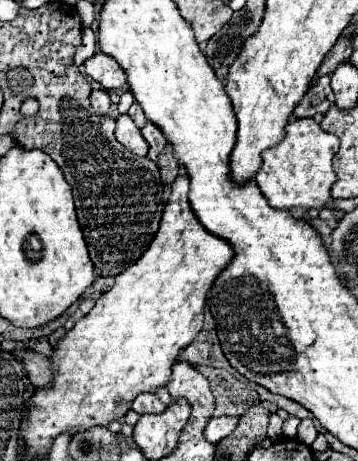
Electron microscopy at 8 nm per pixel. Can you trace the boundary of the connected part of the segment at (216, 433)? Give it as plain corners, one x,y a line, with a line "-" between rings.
228,416
212,418
204,428
204,438
210,442
218,442
224,436
228,436
234,428
236,428
236,418
228,418

